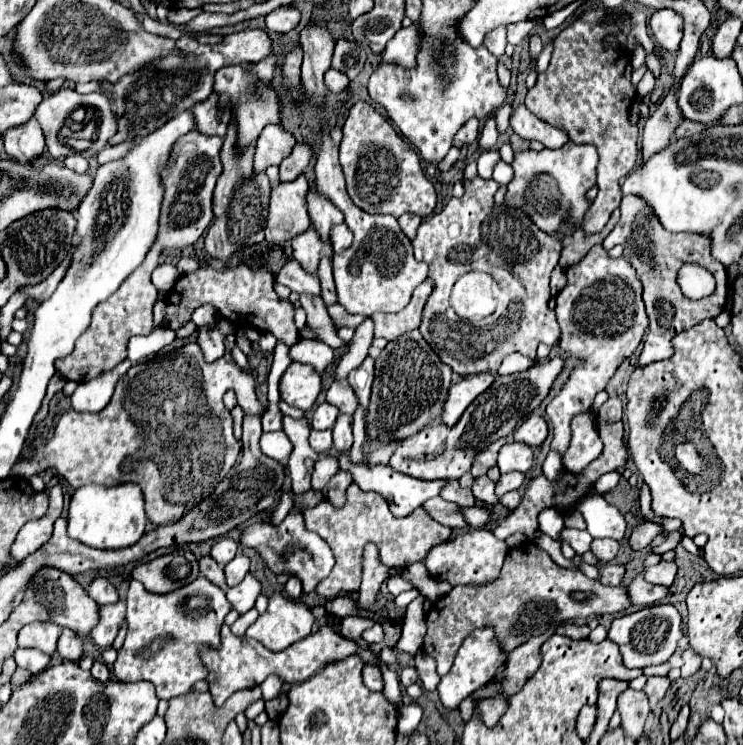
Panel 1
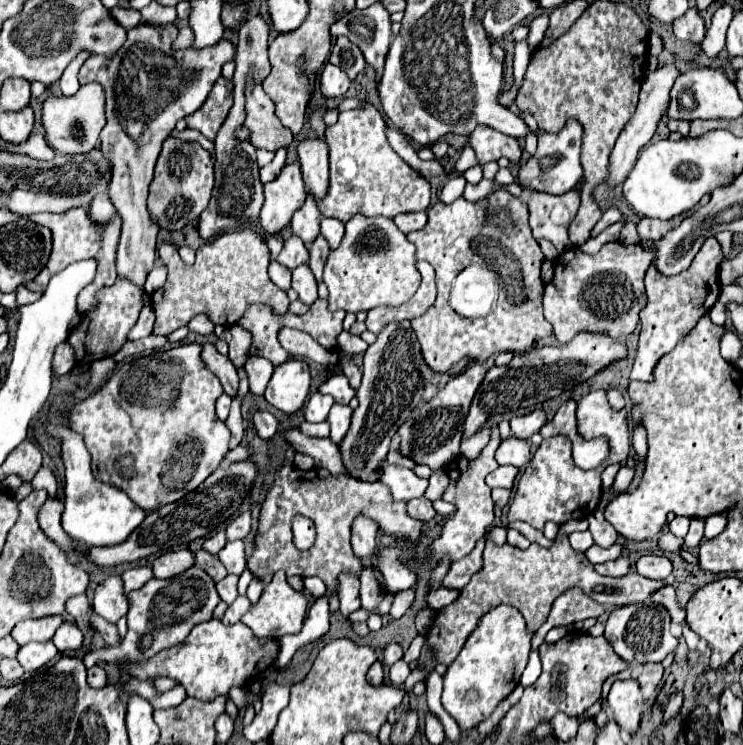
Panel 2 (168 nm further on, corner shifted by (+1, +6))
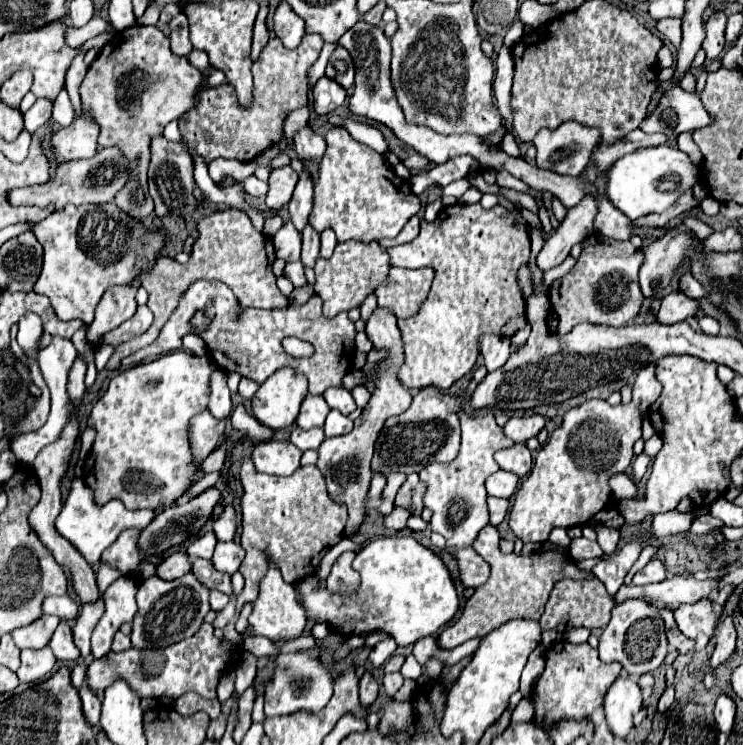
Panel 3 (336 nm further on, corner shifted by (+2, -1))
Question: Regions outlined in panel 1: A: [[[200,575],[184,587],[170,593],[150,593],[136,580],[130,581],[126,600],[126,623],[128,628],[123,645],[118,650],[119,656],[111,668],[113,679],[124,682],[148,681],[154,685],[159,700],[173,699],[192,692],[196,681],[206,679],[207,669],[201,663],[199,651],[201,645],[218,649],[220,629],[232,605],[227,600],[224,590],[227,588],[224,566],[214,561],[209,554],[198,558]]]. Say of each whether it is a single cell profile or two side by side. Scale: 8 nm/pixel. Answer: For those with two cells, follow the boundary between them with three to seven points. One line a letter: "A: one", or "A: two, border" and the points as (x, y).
A: two, border (200, 573), (212, 582), (224, 589)

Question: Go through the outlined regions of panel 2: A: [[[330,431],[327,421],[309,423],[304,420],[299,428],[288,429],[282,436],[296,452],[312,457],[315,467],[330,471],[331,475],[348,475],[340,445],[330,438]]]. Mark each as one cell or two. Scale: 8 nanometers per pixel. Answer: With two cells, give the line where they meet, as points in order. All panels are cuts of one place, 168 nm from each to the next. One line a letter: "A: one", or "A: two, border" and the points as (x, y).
A: two, border (299, 428), (302, 433), (308, 436), (329, 436)

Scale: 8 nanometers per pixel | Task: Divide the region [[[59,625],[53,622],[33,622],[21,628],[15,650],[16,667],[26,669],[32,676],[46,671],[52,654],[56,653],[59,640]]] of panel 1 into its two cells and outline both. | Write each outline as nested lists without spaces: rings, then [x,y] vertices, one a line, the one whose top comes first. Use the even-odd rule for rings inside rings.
[[[53,622],[28,623],[17,636],[18,648],[35,648],[52,655],[56,653],[59,635],[59,625]]]
[[[18,648],[14,658],[16,667],[26,669],[35,676],[48,669],[52,656],[35,648]]]

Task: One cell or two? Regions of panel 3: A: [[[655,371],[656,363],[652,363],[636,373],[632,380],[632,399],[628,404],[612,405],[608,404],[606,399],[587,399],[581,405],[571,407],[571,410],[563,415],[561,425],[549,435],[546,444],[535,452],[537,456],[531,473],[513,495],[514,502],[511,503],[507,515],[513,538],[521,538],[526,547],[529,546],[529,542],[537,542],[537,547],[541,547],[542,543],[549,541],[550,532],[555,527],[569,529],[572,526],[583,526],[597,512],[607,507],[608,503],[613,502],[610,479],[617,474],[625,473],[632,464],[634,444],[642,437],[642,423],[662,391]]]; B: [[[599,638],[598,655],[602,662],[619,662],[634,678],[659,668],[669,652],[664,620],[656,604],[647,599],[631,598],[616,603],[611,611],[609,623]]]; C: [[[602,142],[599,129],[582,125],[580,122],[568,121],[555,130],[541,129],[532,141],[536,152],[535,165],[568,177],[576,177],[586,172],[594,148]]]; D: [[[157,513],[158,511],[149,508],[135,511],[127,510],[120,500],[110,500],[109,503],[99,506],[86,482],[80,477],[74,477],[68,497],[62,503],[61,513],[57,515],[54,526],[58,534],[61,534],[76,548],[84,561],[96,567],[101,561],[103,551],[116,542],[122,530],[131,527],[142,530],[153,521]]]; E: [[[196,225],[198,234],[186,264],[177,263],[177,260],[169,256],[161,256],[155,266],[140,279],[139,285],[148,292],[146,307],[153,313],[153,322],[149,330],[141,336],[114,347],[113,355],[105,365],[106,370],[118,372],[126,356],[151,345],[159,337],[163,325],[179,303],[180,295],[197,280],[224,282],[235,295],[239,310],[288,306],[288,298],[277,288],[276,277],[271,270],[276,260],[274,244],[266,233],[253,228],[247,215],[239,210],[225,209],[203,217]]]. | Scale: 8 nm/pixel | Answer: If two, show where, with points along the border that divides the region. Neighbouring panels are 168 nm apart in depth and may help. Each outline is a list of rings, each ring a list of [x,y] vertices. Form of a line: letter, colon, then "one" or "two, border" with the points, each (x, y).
A: one
B: one
C: one
D: one
E: one

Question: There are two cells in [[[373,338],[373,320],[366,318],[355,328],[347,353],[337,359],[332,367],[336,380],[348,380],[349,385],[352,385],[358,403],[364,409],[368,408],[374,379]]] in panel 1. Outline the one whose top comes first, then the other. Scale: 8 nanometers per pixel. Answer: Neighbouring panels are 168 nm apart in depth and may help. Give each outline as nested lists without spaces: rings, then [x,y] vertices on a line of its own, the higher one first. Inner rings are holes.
[[[366,318],[361,325],[355,328],[354,336],[350,342],[349,350],[341,356],[332,367],[335,379],[348,380],[349,372],[357,369],[367,356],[372,354],[371,342],[374,338],[374,326],[371,318]]]
[[[371,354],[365,361],[358,365],[357,369],[349,372],[348,382],[352,385],[359,405],[364,409],[368,408],[371,388],[374,379],[375,355]]]

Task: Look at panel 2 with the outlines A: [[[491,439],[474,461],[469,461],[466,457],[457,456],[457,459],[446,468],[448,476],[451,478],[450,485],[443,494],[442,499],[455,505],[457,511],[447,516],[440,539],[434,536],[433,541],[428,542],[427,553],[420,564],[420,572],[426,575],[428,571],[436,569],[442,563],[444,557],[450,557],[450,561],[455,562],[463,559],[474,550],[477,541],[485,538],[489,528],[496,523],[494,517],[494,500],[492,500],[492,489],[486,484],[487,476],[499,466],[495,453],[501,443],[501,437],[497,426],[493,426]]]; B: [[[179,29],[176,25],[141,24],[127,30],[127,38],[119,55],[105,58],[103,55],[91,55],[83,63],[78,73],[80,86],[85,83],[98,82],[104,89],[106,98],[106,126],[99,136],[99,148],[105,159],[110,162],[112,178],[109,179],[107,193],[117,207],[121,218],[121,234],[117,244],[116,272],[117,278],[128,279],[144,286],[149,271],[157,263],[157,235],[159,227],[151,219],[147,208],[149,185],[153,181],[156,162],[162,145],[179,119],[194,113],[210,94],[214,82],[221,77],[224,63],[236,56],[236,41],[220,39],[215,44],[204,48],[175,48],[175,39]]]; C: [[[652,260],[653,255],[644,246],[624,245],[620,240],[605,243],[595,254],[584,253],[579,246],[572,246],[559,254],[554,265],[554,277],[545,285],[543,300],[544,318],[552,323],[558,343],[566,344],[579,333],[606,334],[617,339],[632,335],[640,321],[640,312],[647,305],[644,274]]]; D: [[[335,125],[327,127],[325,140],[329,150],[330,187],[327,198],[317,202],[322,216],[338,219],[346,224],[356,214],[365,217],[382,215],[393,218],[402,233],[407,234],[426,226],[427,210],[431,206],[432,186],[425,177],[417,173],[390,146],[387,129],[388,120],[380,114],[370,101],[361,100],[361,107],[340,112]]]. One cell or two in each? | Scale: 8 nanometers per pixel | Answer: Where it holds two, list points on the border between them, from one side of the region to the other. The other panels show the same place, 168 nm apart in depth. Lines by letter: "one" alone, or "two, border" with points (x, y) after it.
A: one
B: one
C: one
D: two, border (426, 212), (399, 212), (393, 218)

